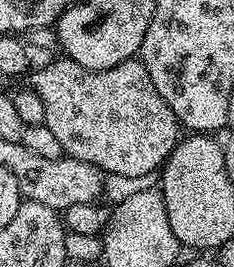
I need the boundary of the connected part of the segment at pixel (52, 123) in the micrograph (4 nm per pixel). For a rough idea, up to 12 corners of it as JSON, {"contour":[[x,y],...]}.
{"contour":[[138,58],[30,75],[64,155],[151,176],[181,127]]}

